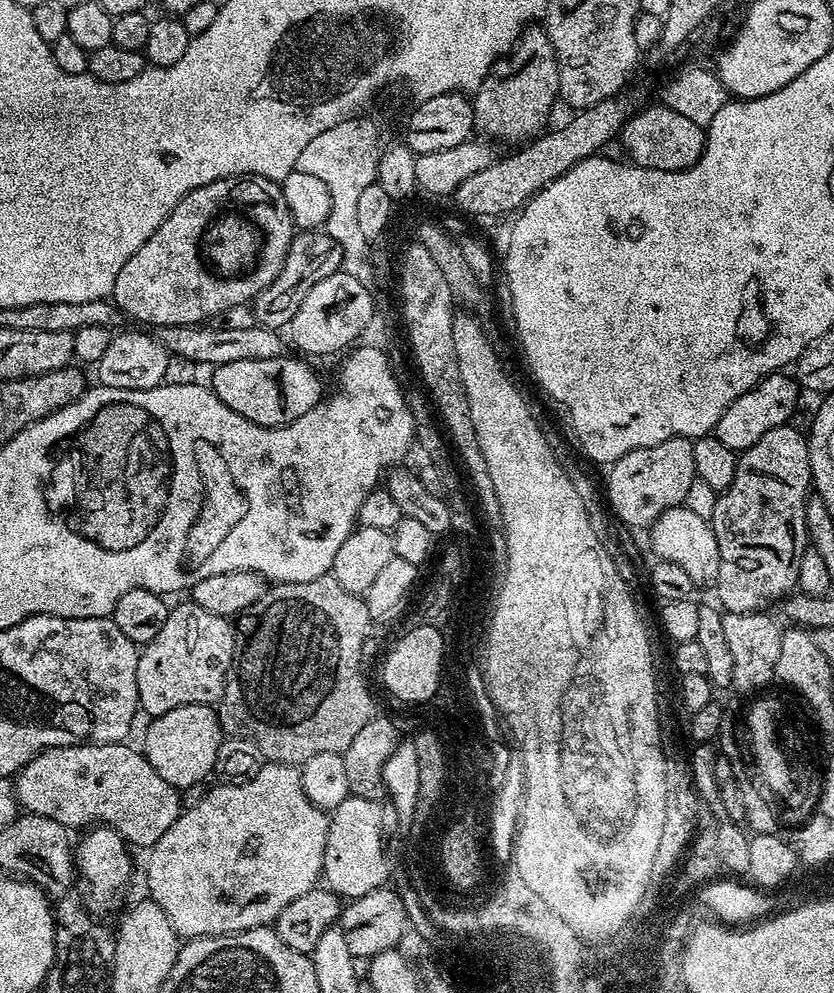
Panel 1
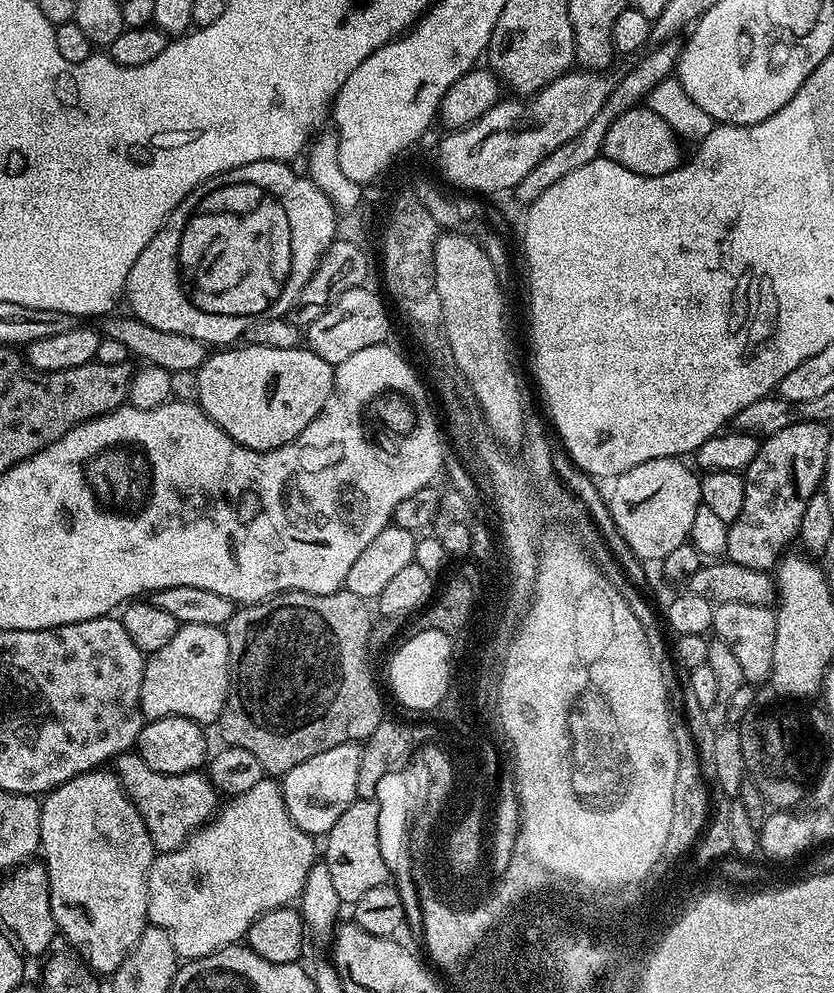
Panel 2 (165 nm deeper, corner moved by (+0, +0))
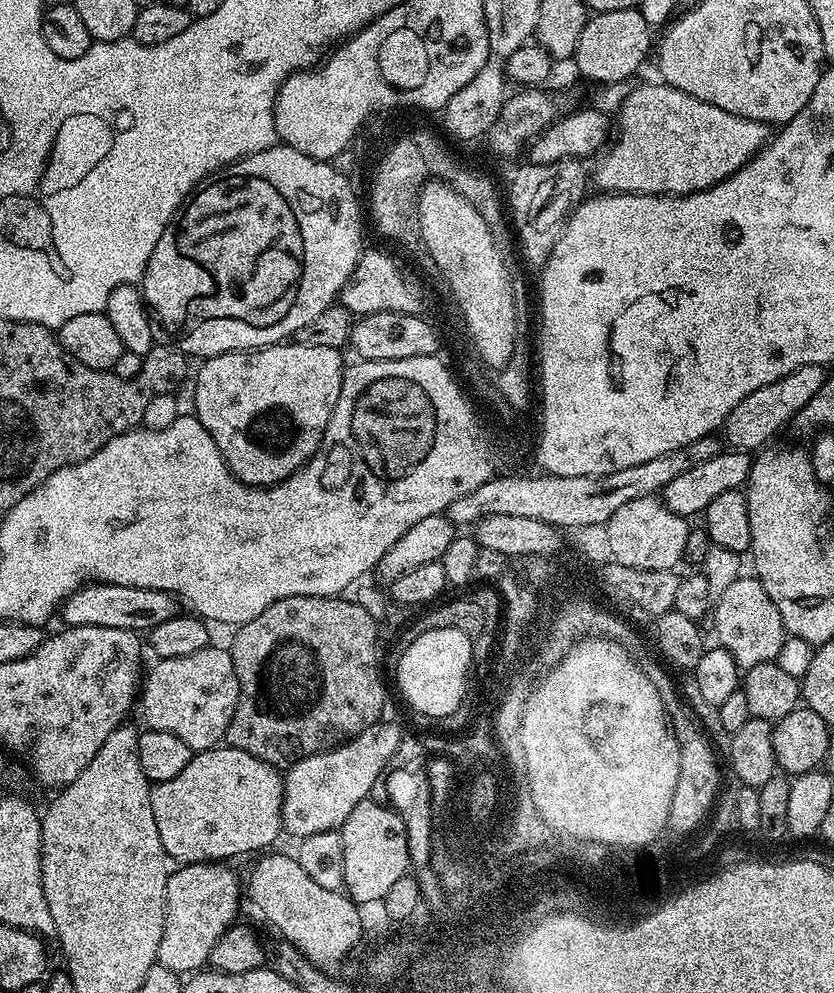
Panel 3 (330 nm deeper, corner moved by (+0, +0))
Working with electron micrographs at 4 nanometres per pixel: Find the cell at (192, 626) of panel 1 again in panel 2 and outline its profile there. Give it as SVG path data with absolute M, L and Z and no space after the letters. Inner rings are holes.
M181 624L162 650L145 659L140 709L145 721L181 716L201 726L215 725L228 701L229 687L227 631L223 627Z

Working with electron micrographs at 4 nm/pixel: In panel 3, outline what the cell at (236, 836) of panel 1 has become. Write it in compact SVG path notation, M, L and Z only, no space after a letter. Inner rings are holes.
M205 862L203 864L186 864L177 867L168 876L166 882L166 906L164 907L164 929L162 942L158 946L157 961L177 974L195 973L208 964L210 950L214 950L214 942L237 919L236 911L240 908L240 892L242 896L242 880L228 869L224 862Z

